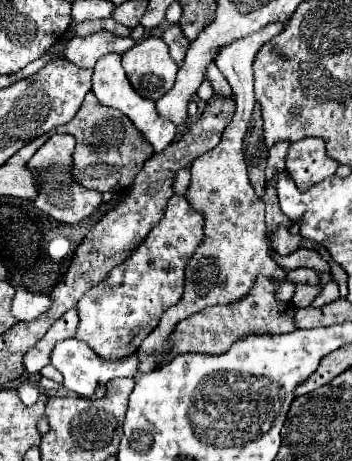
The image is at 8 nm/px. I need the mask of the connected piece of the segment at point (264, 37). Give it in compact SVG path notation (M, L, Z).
M284 21L270 23L256 33L250 33L242 39L232 41L216 57L218 69L224 73L224 77L232 85L236 111L234 111L234 117L228 123L228 127L222 131L220 143L212 151L200 155L190 165L192 179L190 179L190 185L188 185L184 197L192 205L192 209L196 209L196 211L200 209L200 213L204 217L204 241L198 245L198 249L194 251L194 255L190 257L190 261L184 269L182 299L162 315L162 321L158 323L158 327L142 341L142 345L138 349L138 371L140 373L154 371L160 365L160 361L164 357L168 357L168 349L172 347L172 341L170 341L172 333L182 319L186 319L206 307L230 305L230 303L244 299L256 285L258 275L270 277L278 283L276 301L280 301L280 303L292 301L296 285L286 279L286 275L288 275L286 269L282 269L274 261L272 253L290 255L290 253L298 251L306 239L300 233L290 233L290 229L286 225L280 225L274 233L268 233L266 221L264 221L264 203L254 193L254 189L248 181L244 147L242 147L242 139L246 135L252 109L256 105L254 71L252 71L254 59L256 59L260 47L264 43L268 43L272 37L276 37L278 33L282 33L286 25L288 25L288 21L286 23Z

